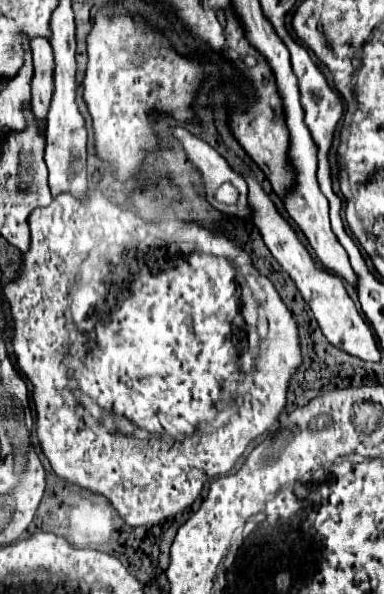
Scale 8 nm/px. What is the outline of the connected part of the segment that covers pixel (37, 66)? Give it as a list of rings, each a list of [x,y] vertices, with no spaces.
[[[36,38],[30,42],[34,54],[34,78],[32,78],[32,112],[46,124],[46,114],[54,94],[54,56],[50,42]]]

